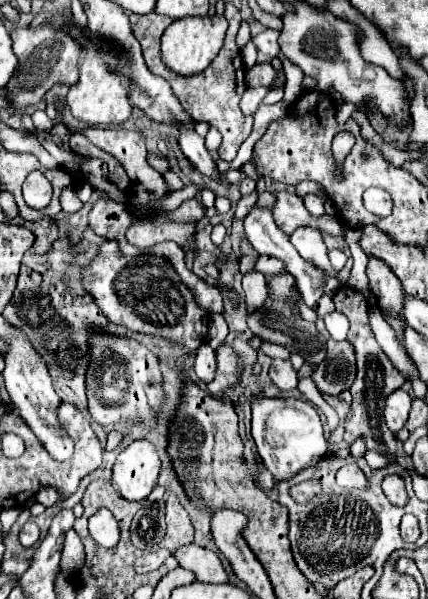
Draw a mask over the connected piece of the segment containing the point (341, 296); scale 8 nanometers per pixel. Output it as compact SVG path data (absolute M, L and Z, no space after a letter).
M340 287L334 293L334 303L336 303L336 311L344 313L350 319L350 343L356 349L356 363L358 363L358 373L356 379L350 387L350 393L354 397L350 411L346 415L346 425L344 425L344 441L352 443L356 437L364 437L368 449L378 449L380 453L384 453L386 457L392 459L392 463L396 463L396 443L394 443L394 433L386 427L384 423L384 403L386 397L400 389L406 381L406 377L396 369L396 365L390 361L390 357L380 349L378 341L374 339L370 321L368 321L368 303L364 299L364 295L356 289L350 287Z

